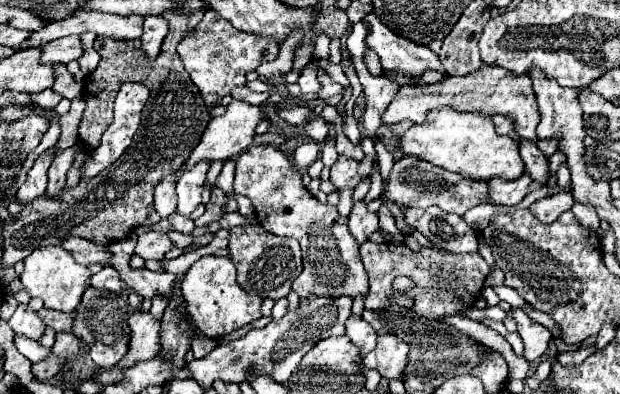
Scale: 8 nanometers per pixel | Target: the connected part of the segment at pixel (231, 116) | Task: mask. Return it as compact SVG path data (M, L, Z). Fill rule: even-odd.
M232 101L232 103L226 107L226 113L224 113L224 115L214 117L214 119L208 123L208 127L206 127L206 131L204 131L198 147L192 151L190 159L188 159L174 175L180 177L186 167L192 167L192 165L198 163L198 161L208 161L208 163L212 163L212 161L216 161L216 159L230 159L230 157L234 157L234 155L240 155L242 151L246 151L246 149L252 145L252 141L254 141L254 129L256 129L256 125L258 125L262 119L264 119L264 109L262 109L262 105L248 105L248 103L244 103L244 101Z

